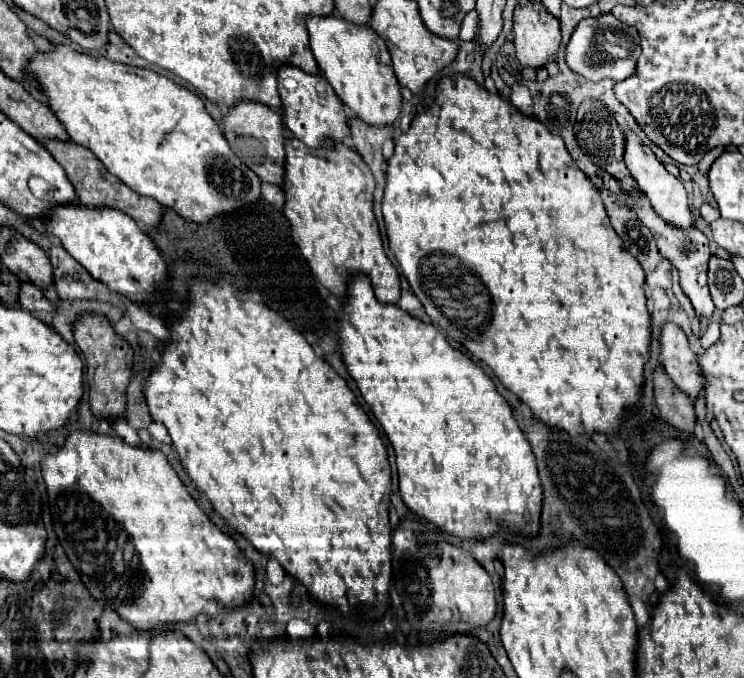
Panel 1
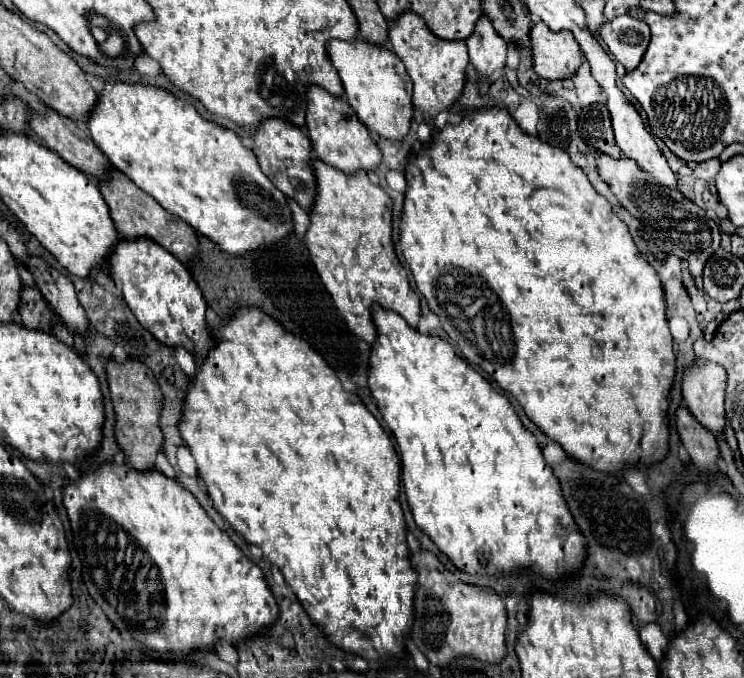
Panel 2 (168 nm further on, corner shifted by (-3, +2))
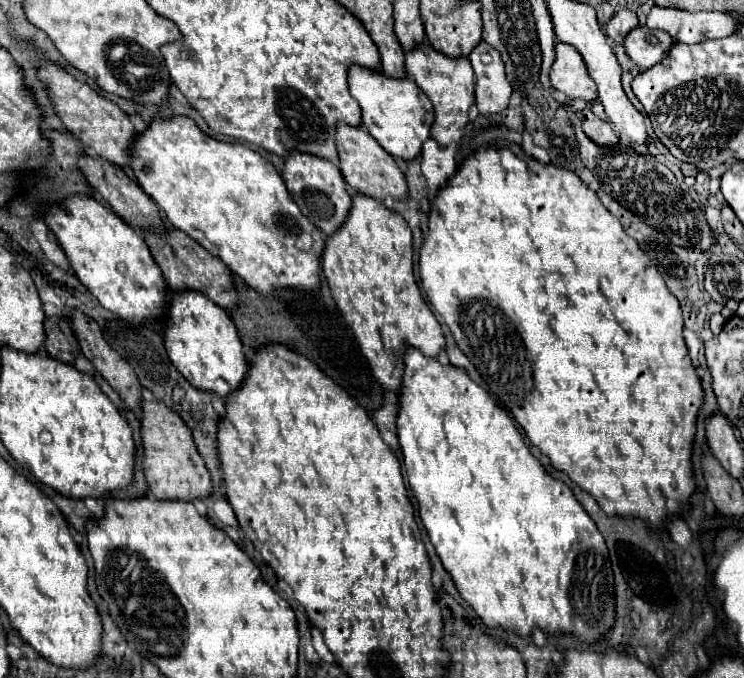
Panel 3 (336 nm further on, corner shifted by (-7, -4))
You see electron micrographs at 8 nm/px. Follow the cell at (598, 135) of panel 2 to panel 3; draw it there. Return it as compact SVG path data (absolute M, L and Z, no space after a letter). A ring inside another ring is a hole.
M585 107L585 109L581 111L581 117L583 117L583 131L585 131L585 135L587 135L593 143L597 143L597 145L601 145L601 147L617 145L617 143L619 143L619 137L615 135L611 123L601 121L599 117L595 117L589 107Z

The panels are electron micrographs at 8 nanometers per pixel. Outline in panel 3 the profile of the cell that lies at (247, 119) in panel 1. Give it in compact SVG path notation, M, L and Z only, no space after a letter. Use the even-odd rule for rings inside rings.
M289 151L287 157L283 157L281 177L285 181L285 187L291 195L291 199L297 203L301 213L315 227L319 227L325 235L331 235L333 231L339 229L339 225L345 221L345 217L349 213L351 195L349 195L349 189L341 177L341 171L337 165L333 165L331 161L321 159L317 155Z

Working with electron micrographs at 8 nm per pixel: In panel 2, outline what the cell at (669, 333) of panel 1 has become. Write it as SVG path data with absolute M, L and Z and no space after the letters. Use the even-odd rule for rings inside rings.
M695 359L691 367L687 367L685 377L683 377L683 399L687 409L693 413L693 417L705 425L715 437L719 437L725 431L725 387L727 387L727 373L721 365L711 363L711 361L699 361Z

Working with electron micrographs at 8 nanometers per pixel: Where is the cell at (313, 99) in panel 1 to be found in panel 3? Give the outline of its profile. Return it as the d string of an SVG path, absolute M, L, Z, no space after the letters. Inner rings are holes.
M341 121L335 127L335 145L339 153L339 171L351 189L381 201L387 195L391 195L393 199L403 199L407 195L407 183L405 183L403 171L399 169L395 159L387 151L383 151L379 143L375 143L375 139L369 135L369 131L363 125L353 127Z

